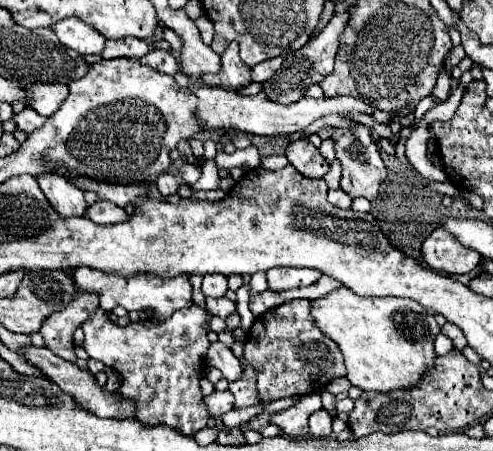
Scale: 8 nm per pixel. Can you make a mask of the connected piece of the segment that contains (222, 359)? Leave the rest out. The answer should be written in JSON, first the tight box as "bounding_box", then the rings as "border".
{"bounding_box":[207,343,243,383],"border":[[[211,343],[209,353],[207,353],[207,363],[217,367],[229,383],[233,383],[239,377],[243,377],[243,365],[241,365],[241,361],[223,343]]]}

